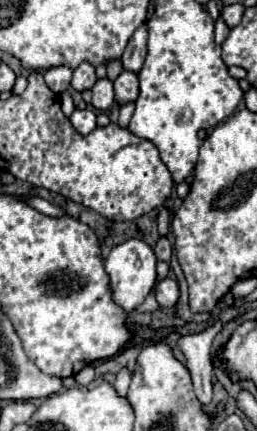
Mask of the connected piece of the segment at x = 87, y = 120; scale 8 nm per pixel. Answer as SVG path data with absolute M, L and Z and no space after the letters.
M75 109L69 119L81 135L87 135L95 129L95 111L91 111L91 109Z

